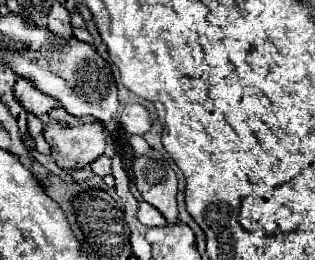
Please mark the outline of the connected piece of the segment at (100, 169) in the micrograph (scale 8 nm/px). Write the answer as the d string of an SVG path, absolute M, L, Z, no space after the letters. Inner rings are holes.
M101 155L99 159L95 159L95 161L91 163L91 169L93 169L93 173L95 173L95 175L105 177L105 175L109 175L109 173L111 173L111 159L109 159L109 157L105 157L105 155Z

